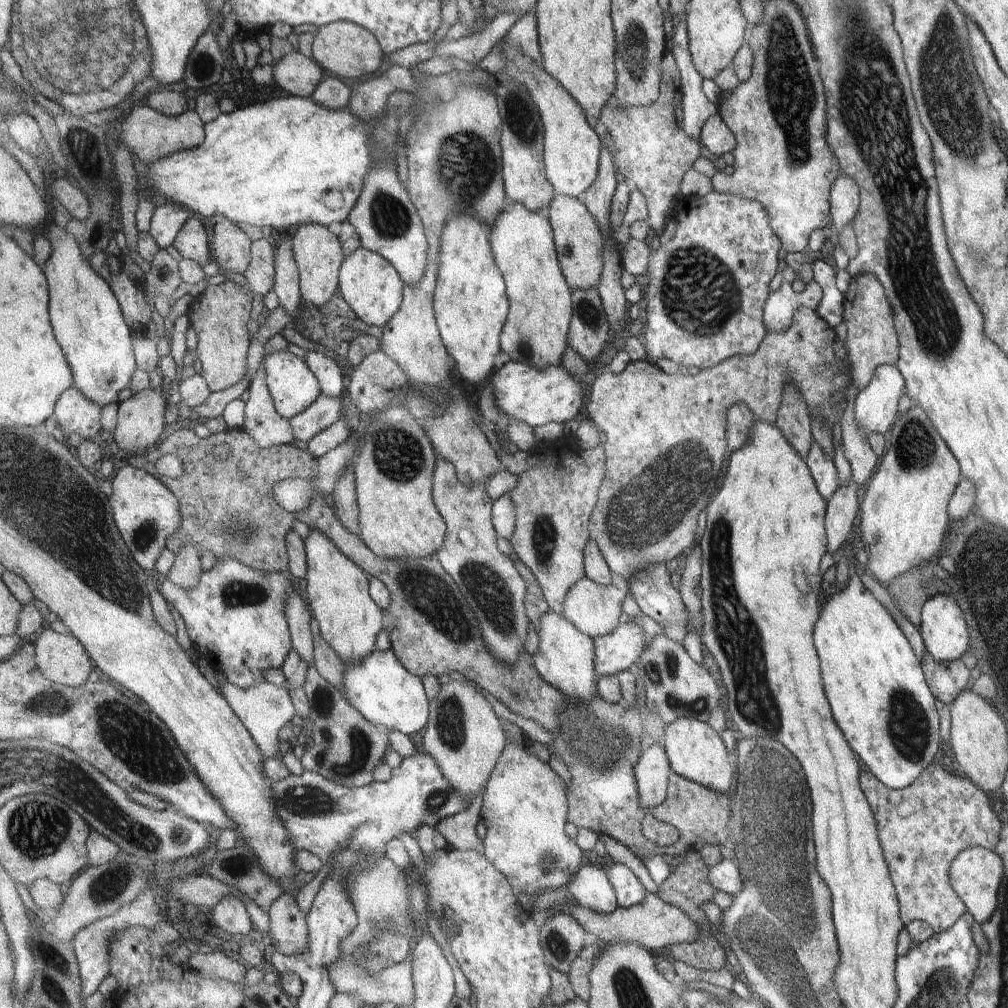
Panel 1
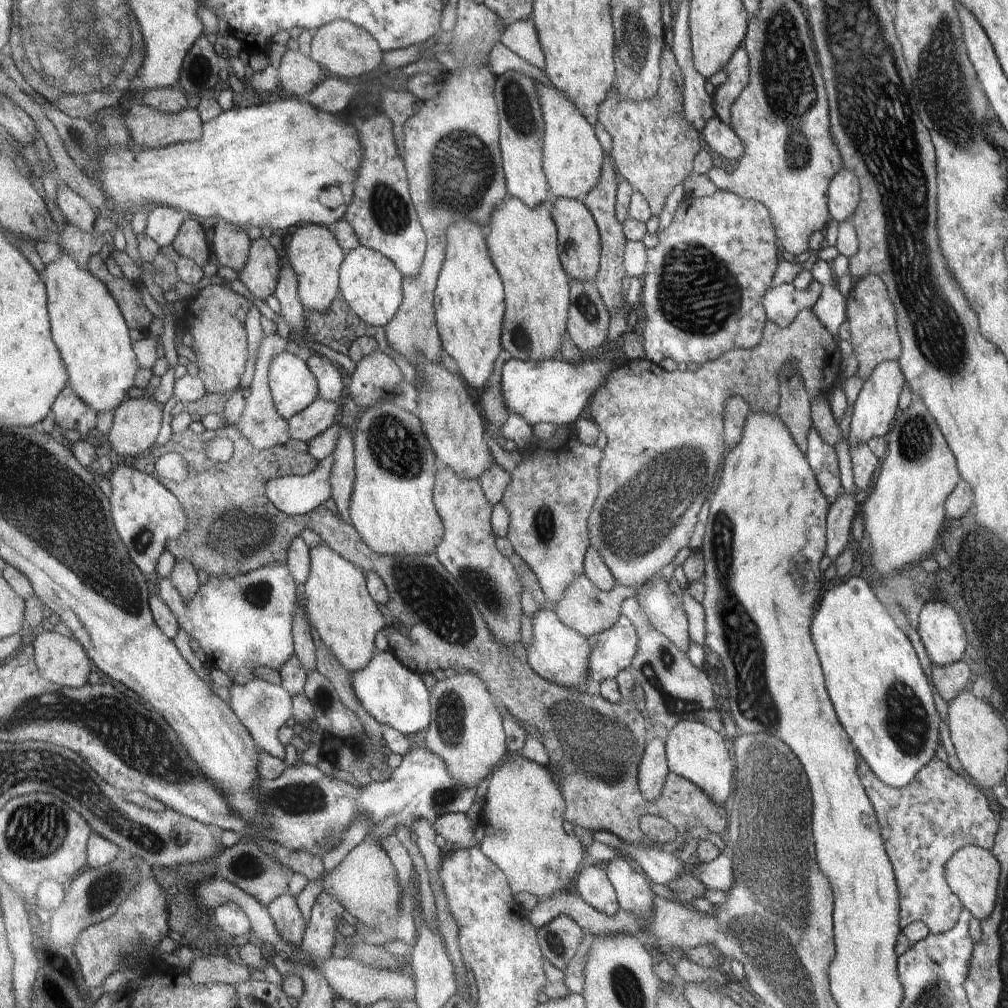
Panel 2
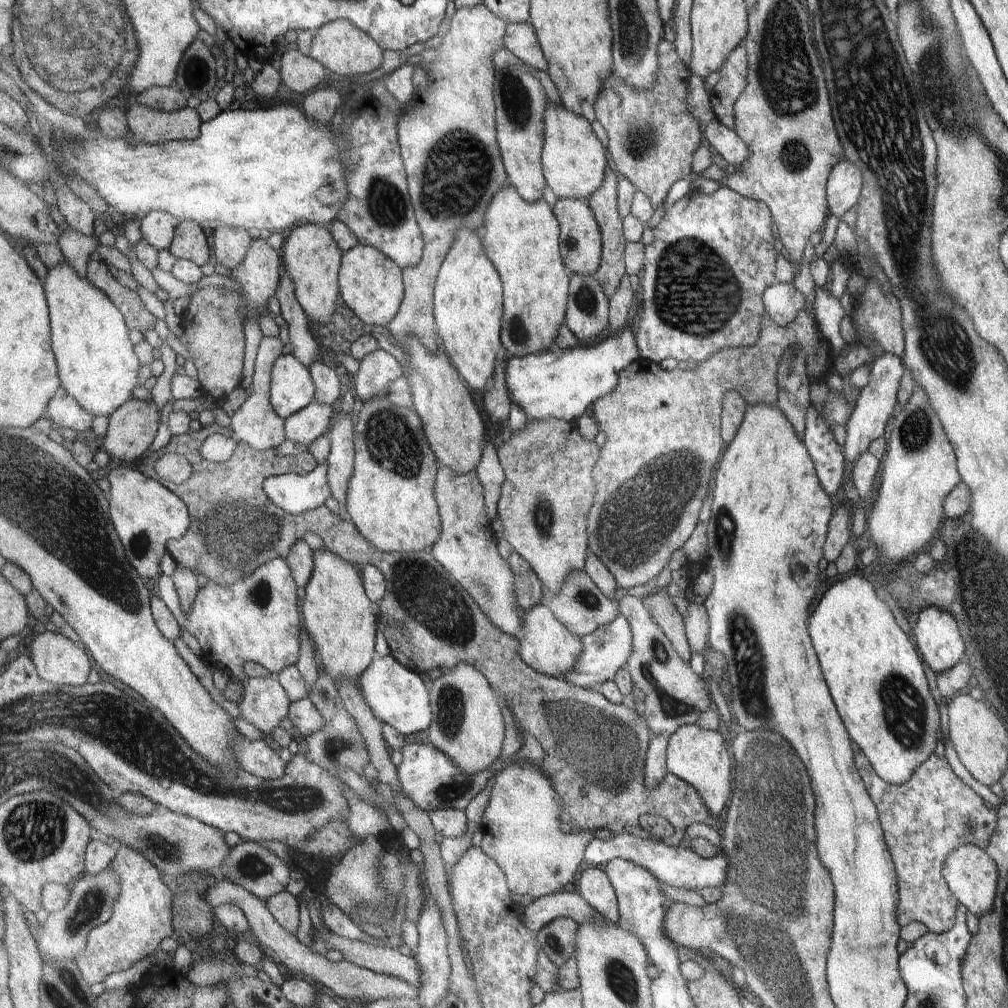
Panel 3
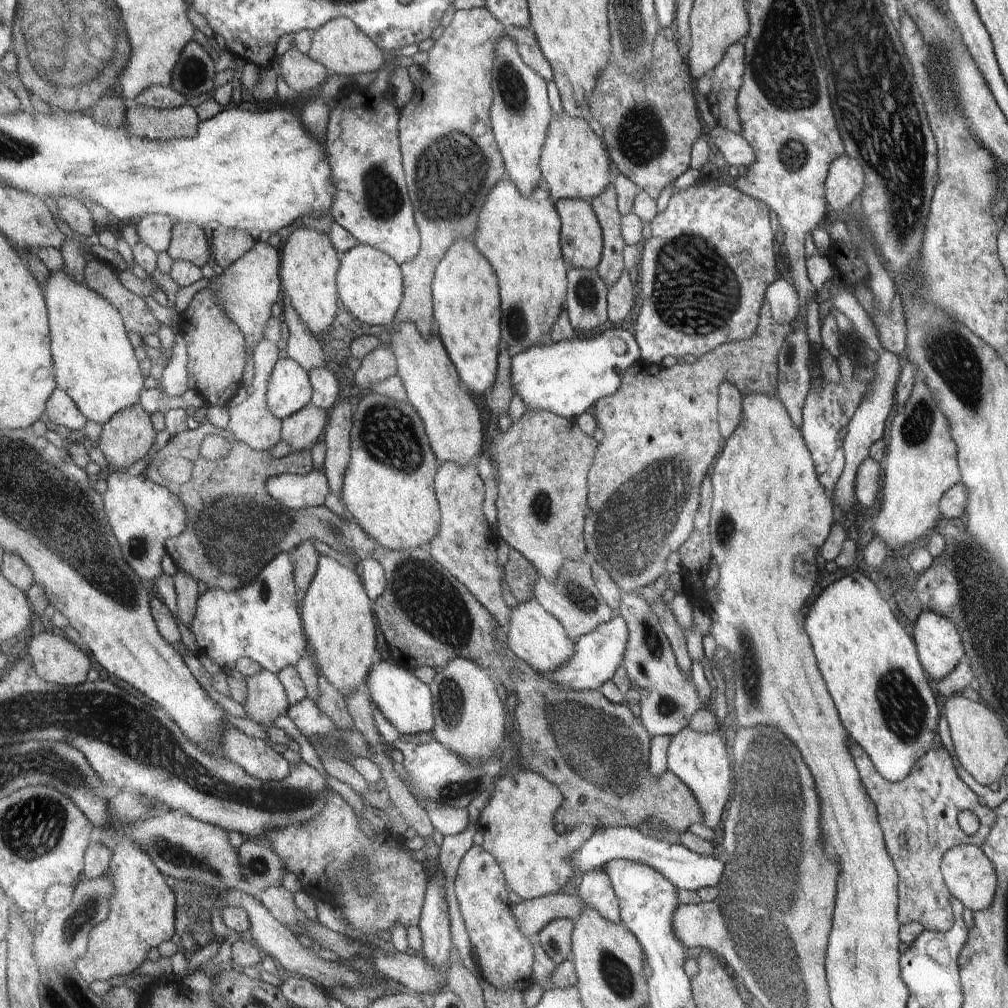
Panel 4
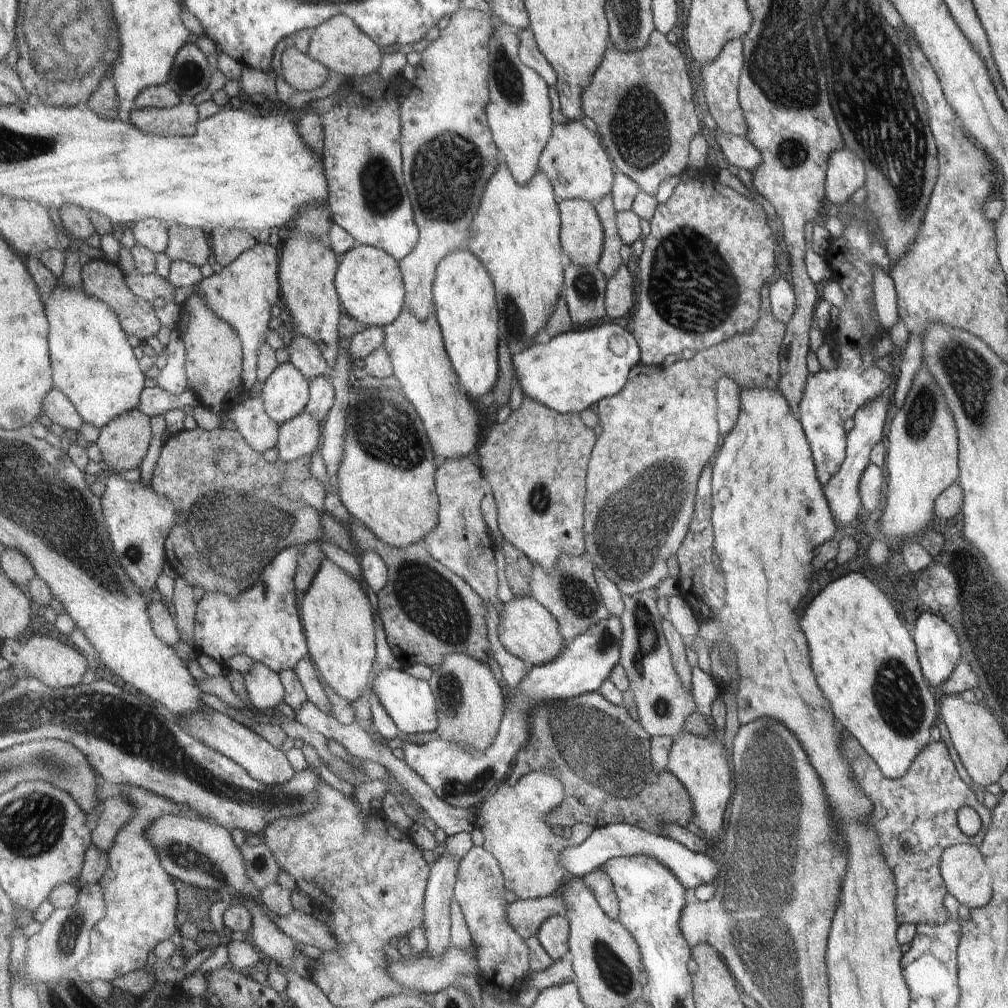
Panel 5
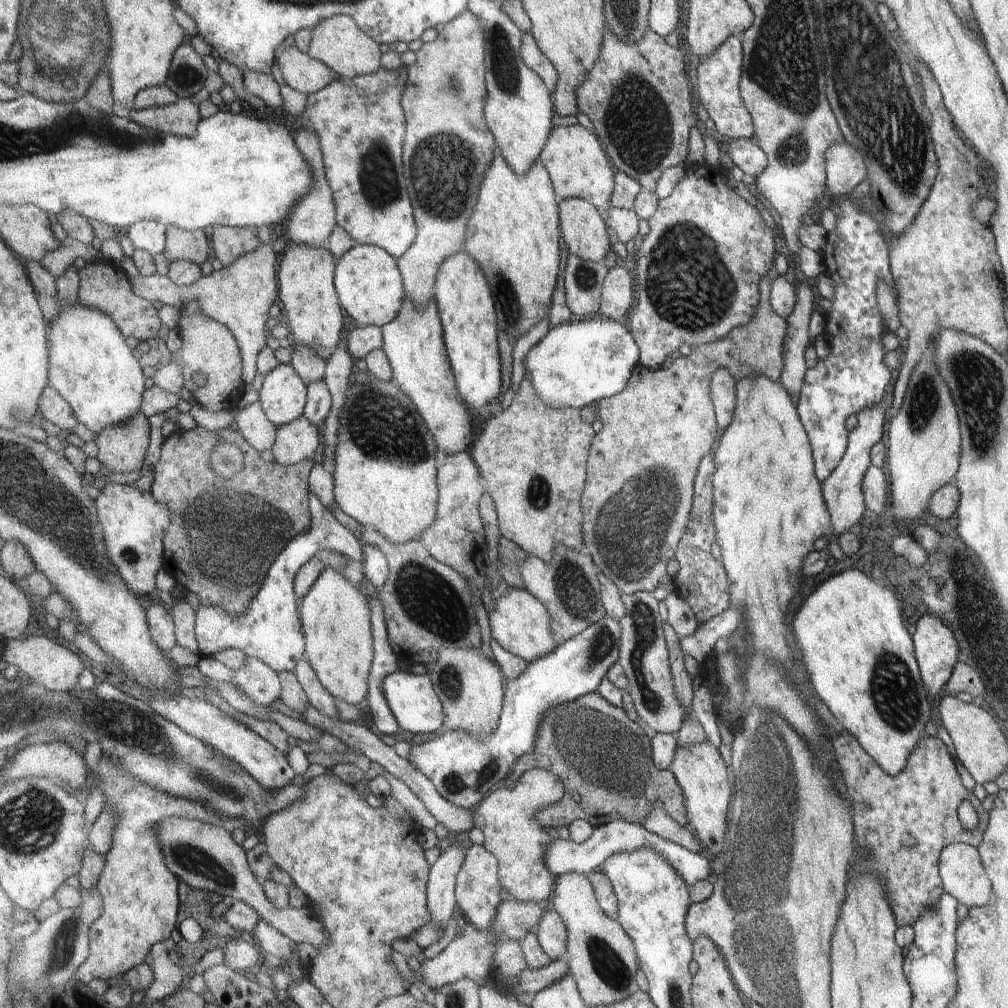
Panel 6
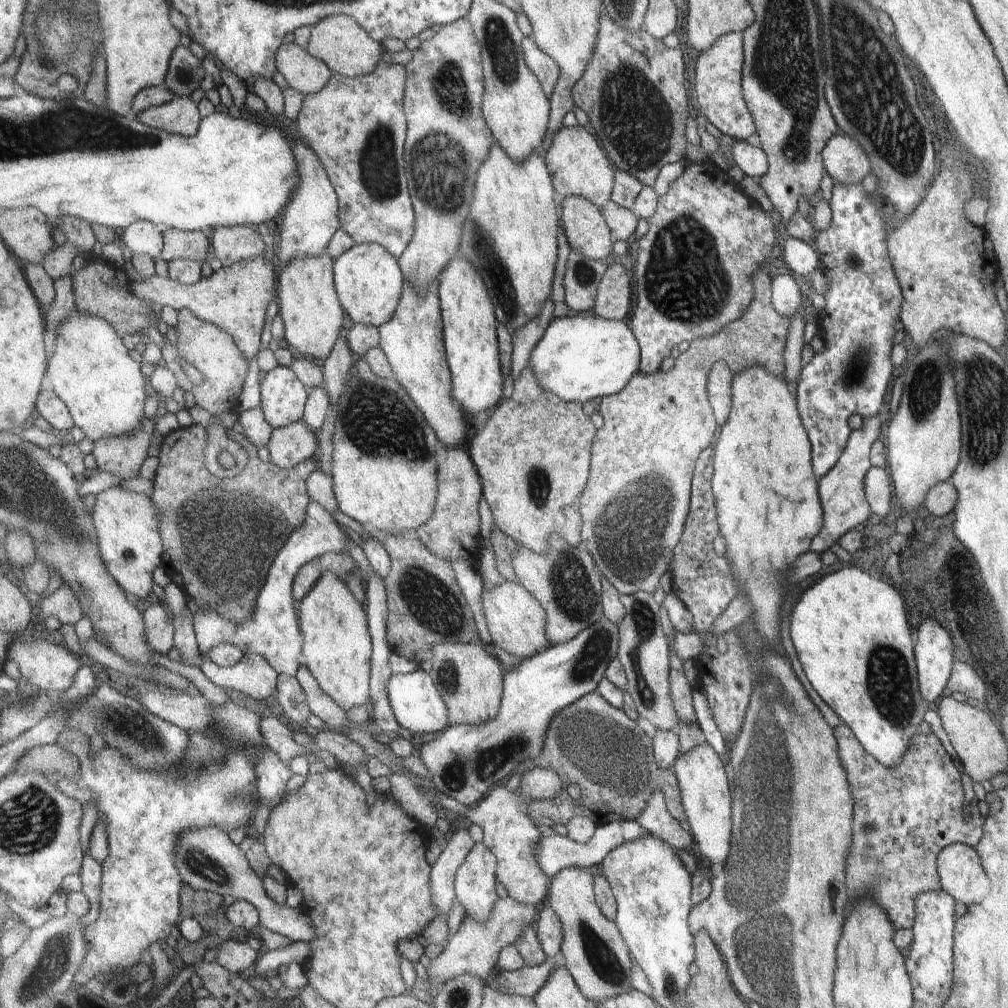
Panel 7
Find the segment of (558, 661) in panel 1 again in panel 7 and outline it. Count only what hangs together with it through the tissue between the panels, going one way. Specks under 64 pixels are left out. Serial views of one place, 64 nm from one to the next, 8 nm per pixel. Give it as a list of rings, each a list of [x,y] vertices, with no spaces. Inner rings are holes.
[[[503,580],[497,588],[484,588],[481,594],[483,616],[487,620],[492,645],[519,659],[531,658],[552,647],[547,638],[547,615],[537,598],[519,582]]]

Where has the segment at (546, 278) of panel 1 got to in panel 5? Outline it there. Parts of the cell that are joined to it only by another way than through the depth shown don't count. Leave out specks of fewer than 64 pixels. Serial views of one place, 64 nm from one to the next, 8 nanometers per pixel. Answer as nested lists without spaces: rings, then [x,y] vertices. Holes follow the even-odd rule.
[[[501,162],[497,169],[497,172],[493,175],[493,182],[489,182],[489,190],[485,190],[485,202],[481,204],[481,212],[477,213],[475,220],[472,222],[472,230],[470,231],[471,244],[469,249],[473,251],[484,263],[485,266],[490,270],[490,276],[493,277],[494,283],[496,284],[496,293],[498,298],[498,306],[500,310],[500,338],[505,339],[509,343],[509,348],[513,355],[523,352],[527,347],[531,346],[533,341],[538,334],[548,326],[550,318],[556,312],[556,306],[560,301],[562,294],[564,294],[565,284],[565,273],[567,267],[563,268],[563,264],[567,262],[564,247],[560,239],[560,232],[562,229],[562,218],[560,215],[560,208],[558,207],[558,199],[549,177],[540,170],[527,185],[521,186],[516,181],[513,173],[509,170],[509,167],[505,162]]]

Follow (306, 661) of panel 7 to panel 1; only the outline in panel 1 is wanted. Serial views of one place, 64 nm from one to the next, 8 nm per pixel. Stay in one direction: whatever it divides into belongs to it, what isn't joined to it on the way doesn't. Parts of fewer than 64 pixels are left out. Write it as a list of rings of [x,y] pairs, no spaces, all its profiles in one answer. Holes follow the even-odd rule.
[[[308,526],[309,533],[304,540],[308,556],[308,575],[306,576],[306,596],[313,618],[320,624],[320,631],[325,640],[339,653],[339,656],[347,663],[358,663],[364,660],[376,649],[377,635],[385,626],[388,619],[380,606],[373,600],[370,594],[370,580],[366,572],[357,566],[325,533],[319,529]]]

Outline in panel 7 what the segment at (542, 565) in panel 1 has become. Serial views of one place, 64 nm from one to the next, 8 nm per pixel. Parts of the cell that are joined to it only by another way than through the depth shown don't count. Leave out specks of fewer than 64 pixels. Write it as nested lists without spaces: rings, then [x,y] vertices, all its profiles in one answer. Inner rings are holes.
[[[531,364],[521,372],[514,381],[512,396],[495,408],[490,420],[481,431],[475,432],[467,448],[483,480],[484,498],[502,532],[539,554],[547,554],[553,534],[563,536],[573,546],[582,545],[581,494],[590,478],[592,446],[597,432],[581,402],[566,402],[541,386]]]

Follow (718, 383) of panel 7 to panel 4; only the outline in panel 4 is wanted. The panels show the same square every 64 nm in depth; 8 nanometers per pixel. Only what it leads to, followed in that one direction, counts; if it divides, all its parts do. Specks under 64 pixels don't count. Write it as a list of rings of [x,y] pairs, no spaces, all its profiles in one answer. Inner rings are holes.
[[[729,383],[720,386],[719,421],[720,433],[727,440],[736,430],[743,414],[743,396]]]

